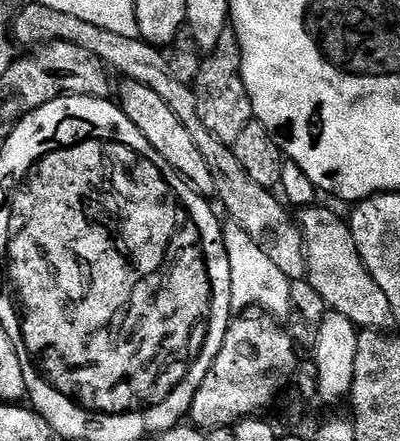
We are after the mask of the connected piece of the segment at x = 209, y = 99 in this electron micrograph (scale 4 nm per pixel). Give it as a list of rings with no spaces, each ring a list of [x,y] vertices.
[[[227,32],[221,35],[221,43],[213,52],[203,57],[203,65],[199,68],[199,74],[193,86],[195,98],[197,99],[197,113],[201,115],[201,123],[221,139],[221,143],[234,146],[235,140],[249,127],[253,120],[251,112],[251,96],[243,82],[243,76],[239,68],[241,59],[239,58],[239,40],[234,32]]]

